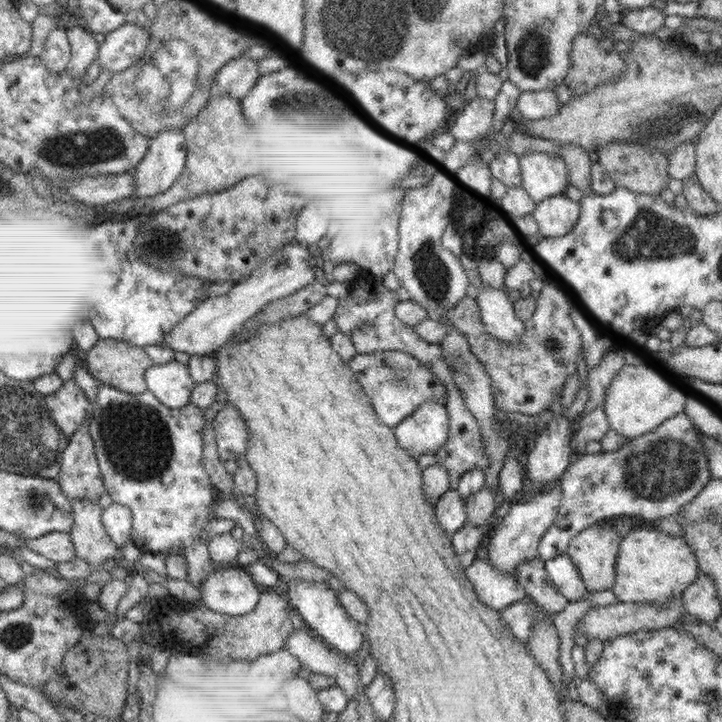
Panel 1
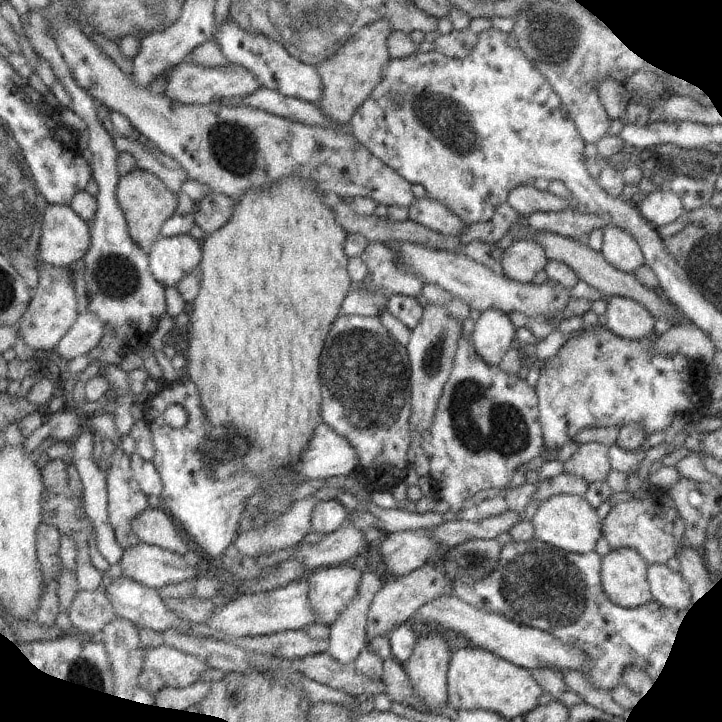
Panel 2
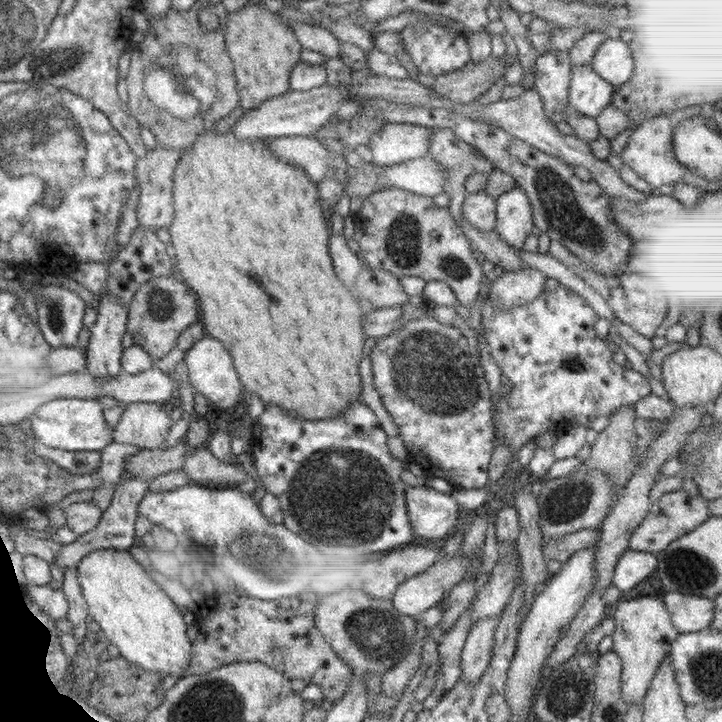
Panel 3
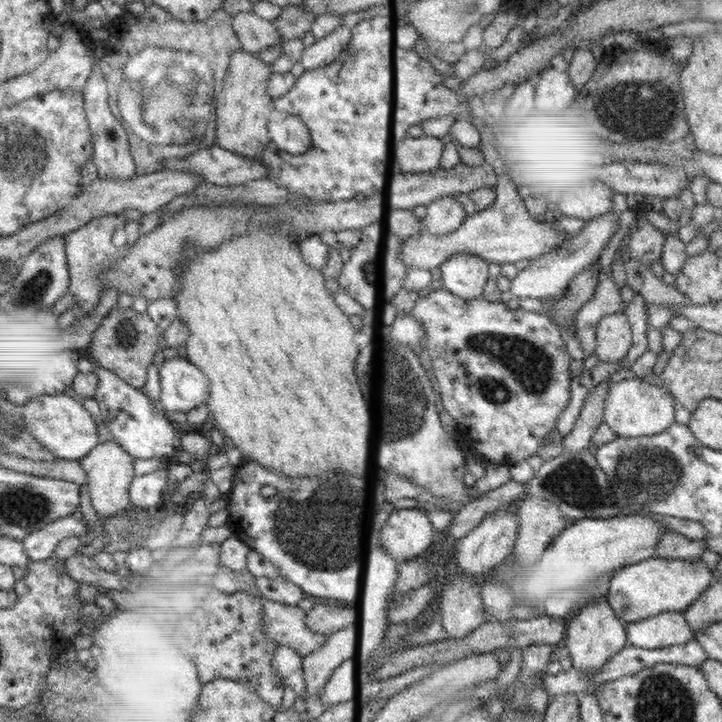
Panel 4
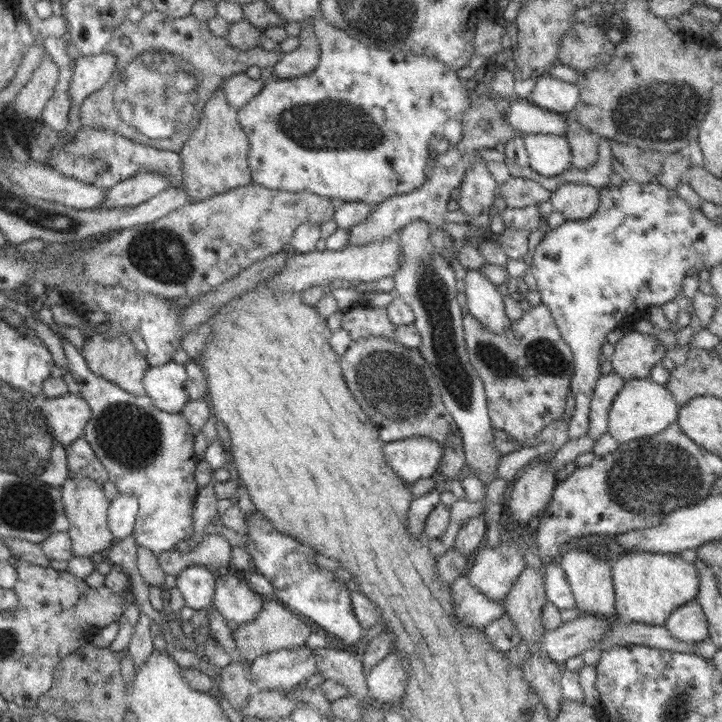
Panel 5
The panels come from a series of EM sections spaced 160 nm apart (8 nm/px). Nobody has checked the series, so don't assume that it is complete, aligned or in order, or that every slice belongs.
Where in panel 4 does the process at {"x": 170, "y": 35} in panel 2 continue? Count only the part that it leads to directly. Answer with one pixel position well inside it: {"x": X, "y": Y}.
{"x": 43, "y": 278}

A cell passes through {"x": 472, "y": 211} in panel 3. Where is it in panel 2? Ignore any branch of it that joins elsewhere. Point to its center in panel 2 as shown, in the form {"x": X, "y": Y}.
{"x": 521, "y": 261}

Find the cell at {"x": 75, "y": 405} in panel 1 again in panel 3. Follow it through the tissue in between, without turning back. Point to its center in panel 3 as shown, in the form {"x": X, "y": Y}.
{"x": 76, "y": 424}

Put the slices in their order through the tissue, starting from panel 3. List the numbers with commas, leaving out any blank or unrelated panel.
3, 4, 2, 5, 1

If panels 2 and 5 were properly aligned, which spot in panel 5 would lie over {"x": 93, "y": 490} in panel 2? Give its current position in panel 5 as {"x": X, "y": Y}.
{"x": 219, "y": 625}

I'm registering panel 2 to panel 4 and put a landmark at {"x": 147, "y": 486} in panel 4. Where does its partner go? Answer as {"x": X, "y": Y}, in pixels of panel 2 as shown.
{"x": 93, "y": 328}

